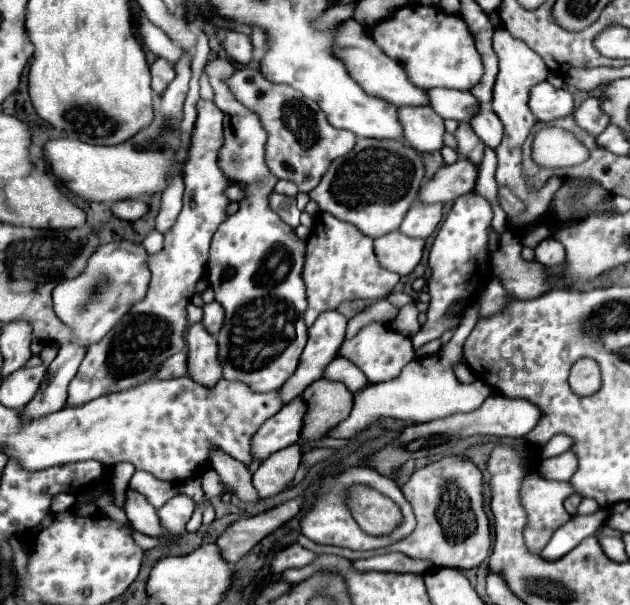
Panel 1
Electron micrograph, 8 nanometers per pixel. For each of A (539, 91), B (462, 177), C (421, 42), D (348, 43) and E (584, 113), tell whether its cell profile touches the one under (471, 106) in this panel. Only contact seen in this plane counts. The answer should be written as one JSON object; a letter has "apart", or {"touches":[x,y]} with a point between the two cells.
{"A":"apart","B":"apart","C":{"touches":[449,88]},"D":{"touches":[429,98]},"E":"apart"}

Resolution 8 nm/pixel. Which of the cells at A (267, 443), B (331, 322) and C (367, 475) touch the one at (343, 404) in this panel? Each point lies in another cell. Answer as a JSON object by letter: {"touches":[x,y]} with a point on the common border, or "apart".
{"A":{"touches":[304,418]},"B":{"touches":[310,383]},"C":"apart"}

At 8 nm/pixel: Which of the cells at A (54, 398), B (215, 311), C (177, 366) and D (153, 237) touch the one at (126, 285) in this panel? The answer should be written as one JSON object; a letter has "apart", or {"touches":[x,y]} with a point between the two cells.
{"A":{"touches":[80,343]},"B":"apart","C":"apart","D":{"touches":[144,247]}}

